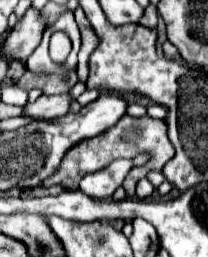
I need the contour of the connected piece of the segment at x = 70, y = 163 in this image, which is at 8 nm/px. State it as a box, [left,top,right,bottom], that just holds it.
[43,114,175,196]

